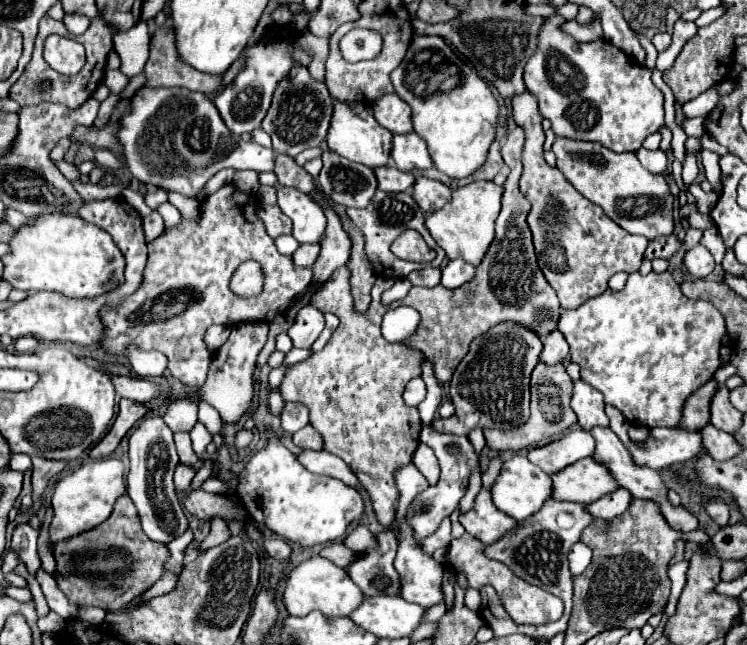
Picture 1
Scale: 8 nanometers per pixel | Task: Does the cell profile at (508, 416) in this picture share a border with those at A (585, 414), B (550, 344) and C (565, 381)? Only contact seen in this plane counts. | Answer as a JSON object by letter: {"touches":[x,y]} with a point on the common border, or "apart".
{"A":"apart","B":{"touches":[541,348]},"C":{"touches":[528,406]}}

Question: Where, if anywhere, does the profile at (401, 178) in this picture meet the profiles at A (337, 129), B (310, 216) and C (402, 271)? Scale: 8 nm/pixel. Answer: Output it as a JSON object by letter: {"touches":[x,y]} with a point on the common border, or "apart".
{"A":{"touches":[382,165]},"B":"apart","C":{"touches":[392,192]}}

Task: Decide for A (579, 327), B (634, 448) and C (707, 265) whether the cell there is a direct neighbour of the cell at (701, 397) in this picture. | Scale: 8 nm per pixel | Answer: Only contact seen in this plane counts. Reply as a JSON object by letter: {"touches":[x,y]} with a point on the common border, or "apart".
{"A":{"touches":[688,397]},"B":{"touches":[687,430]},"C":"apart"}

